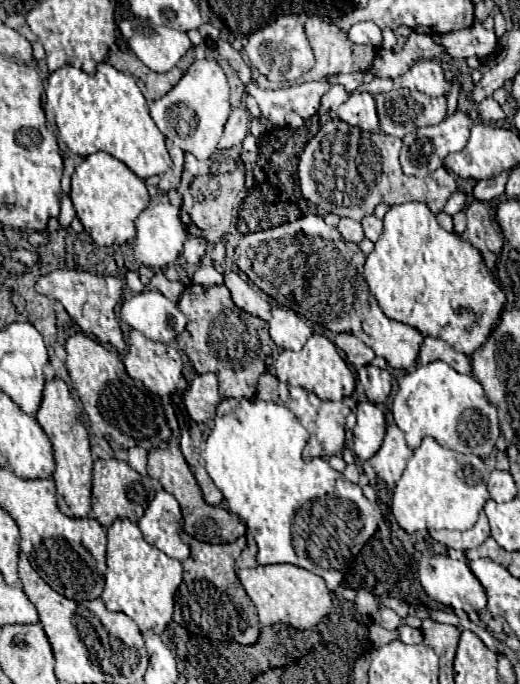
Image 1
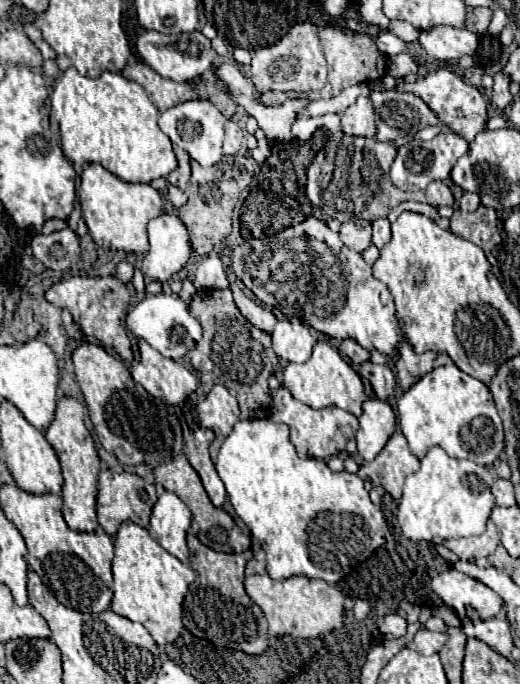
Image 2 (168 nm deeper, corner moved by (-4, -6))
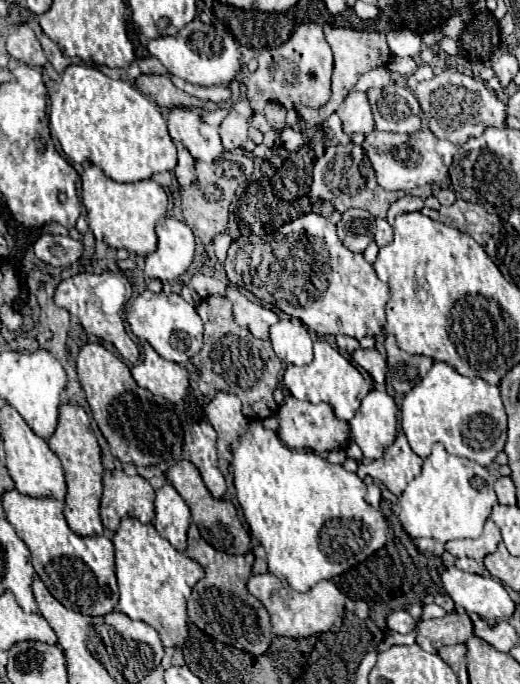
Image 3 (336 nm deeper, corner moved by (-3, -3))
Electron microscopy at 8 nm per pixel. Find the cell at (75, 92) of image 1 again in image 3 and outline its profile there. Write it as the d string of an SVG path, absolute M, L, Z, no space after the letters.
M70 64L64 70L60 88L50 98L49 129L72 162L82 164L88 160L100 166L104 174L116 182L148 180L158 172L172 172L176 166L176 146L166 132L166 122L158 104L144 96L132 82L108 78L98 68L86 64Z

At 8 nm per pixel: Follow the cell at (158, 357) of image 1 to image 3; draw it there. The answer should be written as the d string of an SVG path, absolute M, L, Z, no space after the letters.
M144 342L144 356L132 366L132 376L140 388L150 390L170 402L180 402L188 390L188 370L182 364L168 362L156 354L156 350Z

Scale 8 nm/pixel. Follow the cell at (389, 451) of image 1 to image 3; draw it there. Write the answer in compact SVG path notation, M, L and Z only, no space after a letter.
M398 430L396 440L384 448L382 458L370 462L360 462L357 470L358 476L363 480L366 476L372 476L374 480L380 480L392 494L400 496L414 476L418 476L422 468L422 458L412 452L410 444L406 444L406 436L402 436L402 430Z

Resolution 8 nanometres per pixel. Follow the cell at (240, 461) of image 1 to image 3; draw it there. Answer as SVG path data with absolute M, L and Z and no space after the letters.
M260 420L248 422L246 432L242 432L232 444L230 472L250 532L266 550L268 570L298 592L308 592L320 580L330 580L346 572L386 544L386 520L380 510L364 500L366 484L358 474L334 466L314 452L286 448L278 434L264 428Z

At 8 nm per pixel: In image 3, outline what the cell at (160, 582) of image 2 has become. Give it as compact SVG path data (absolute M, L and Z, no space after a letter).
M122 518L112 542L116 548L116 576L120 588L116 610L132 620L150 624L160 634L164 646L184 642L188 636L186 600L190 598L194 584L204 576L202 566L184 552L174 550L152 524L134 522L134 518Z

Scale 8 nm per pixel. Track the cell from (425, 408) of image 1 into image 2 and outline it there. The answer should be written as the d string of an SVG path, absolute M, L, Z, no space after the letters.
M455 365L437 367L419 379L403 393L397 411L409 449L419 459L425 457L429 447L439 445L449 457L469 459L489 467L503 449L503 425L489 387Z

